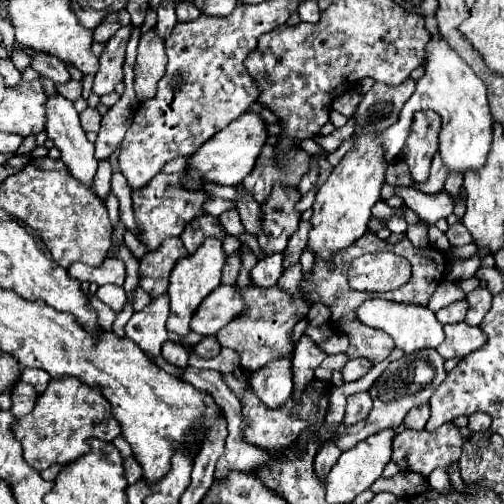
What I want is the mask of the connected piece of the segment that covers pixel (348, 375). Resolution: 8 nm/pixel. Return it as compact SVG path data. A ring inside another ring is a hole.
M350 359L344 367L342 367L342 381L350 383L350 381L358 381L362 379L368 371L370 371L372 363L366 359Z

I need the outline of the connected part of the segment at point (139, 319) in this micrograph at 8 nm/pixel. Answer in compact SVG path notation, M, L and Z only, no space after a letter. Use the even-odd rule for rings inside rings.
M168 295L156 297L150 301L150 305L130 317L124 331L126 337L132 339L146 355L156 357L160 355L160 347L164 341L168 341L166 331L166 319L170 313Z

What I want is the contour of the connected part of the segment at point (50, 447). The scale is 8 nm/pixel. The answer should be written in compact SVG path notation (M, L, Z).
M76 377L52 379L48 389L38 397L32 413L14 421L14 437L22 443L24 461L38 471L44 471L56 463L58 465L72 463L74 459L78 459L80 455L84 455L88 451L88 439L92 439L92 437L102 439L102 441L114 441L118 435L120 435L120 423L112 417L110 403L100 395L98 389L90 389Z

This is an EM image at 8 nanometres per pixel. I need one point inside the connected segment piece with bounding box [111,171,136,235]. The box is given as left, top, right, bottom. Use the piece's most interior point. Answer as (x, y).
(119, 187)

